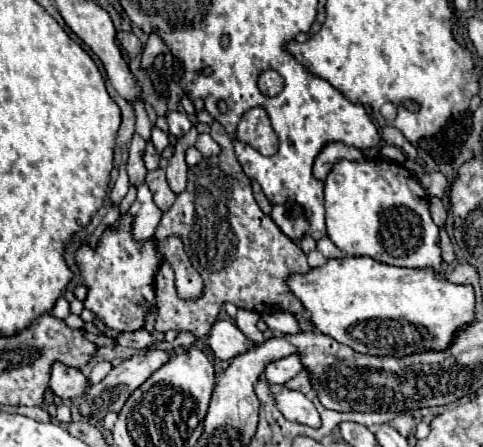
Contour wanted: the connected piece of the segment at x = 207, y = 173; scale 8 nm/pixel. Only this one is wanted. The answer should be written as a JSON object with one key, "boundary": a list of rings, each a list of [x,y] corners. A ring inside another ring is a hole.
{"boundary":[[[212,123],[212,139],[220,145],[220,155],[202,159],[188,171],[188,187],[182,191],[174,205],[162,215],[162,221],[154,233],[156,239],[178,235],[186,247],[186,253],[194,269],[204,279],[204,295],[198,301],[178,301],[174,289],[174,273],[170,265],[162,263],[156,283],[158,317],[156,331],[192,331],[196,337],[204,337],[218,319],[218,311],[224,303],[234,303],[238,309],[250,309],[256,313],[304,313],[298,299],[286,289],[286,277],[292,273],[308,273],[306,255],[290,241],[274,221],[264,215],[254,201],[250,179],[242,173],[234,155],[232,137],[222,125]]]}

